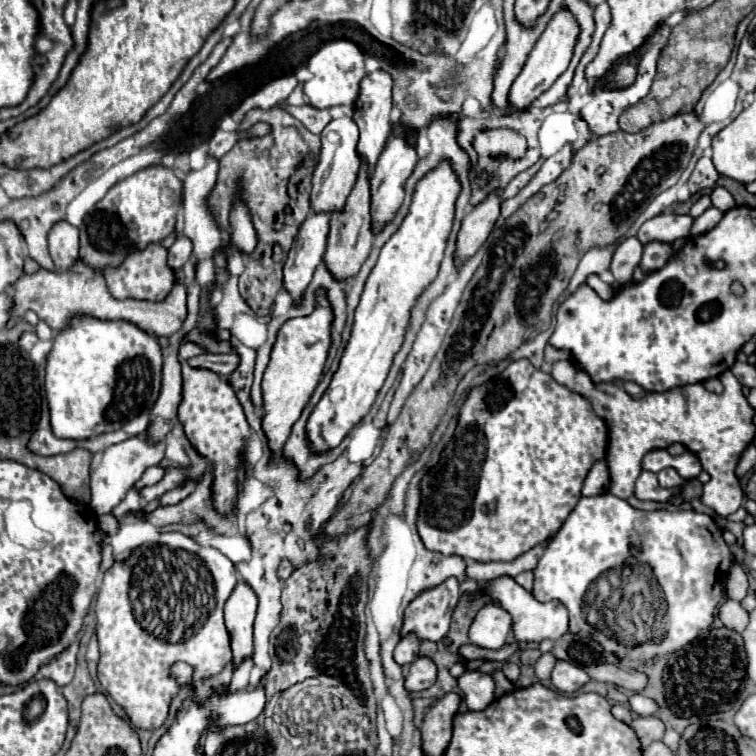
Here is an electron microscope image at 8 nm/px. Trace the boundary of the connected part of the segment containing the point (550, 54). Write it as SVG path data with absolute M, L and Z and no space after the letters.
M562 8L558 10L552 20L548 22L546 30L542 32L542 36L538 38L534 50L530 52L520 76L516 78L516 82L512 84L512 90L510 90L510 102L512 102L512 108L514 110L522 110L524 106L532 104L542 92L546 92L554 82L556 78L568 68L570 60L572 60L572 54L574 54L574 46L576 46L576 40L578 40L578 34L580 34L580 24L578 20L574 18L574 14L568 10L568 8Z

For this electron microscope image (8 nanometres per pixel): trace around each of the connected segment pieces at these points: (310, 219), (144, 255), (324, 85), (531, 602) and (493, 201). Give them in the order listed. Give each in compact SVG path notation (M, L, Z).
M310 212L300 226L294 246L284 266L284 286L294 302L300 302L304 288L310 284L316 266L326 252L326 240L330 232L328 212Z
M148 244L148 248L144 250L132 248L132 252L128 252L120 268L104 268L104 278L110 294L114 298L136 298L136 300L152 300L152 302L164 300L176 282L174 270L168 266L166 256L168 250L162 244Z
M334 40L316 50L308 60L308 70L312 78L304 82L304 94L308 96L314 108L332 108L332 106L352 106L360 94L360 80L366 76L364 54L350 40Z
M498 576L486 588L480 590L482 596L488 596L492 602L502 606L512 616L512 632L518 642L542 642L542 640L558 640L568 632L568 610L558 602L538 602L528 590L524 590L514 578Z
M492 192L476 204L468 216L462 222L462 228L458 232L458 244L456 244L456 262L464 264L488 238L490 230L494 228L494 222L500 216L500 194Z

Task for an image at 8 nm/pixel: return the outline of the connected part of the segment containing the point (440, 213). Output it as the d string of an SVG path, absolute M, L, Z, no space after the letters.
M442 160L434 170L416 182L406 218L380 250L378 262L366 280L360 304L354 314L352 336L342 354L338 372L334 374L326 394L316 404L308 420L306 430L312 448L330 450L338 446L348 430L356 426L374 404L376 394L392 366L392 358L402 346L410 310L416 304L416 298L438 274L446 240L452 232L458 194L458 174L448 160Z

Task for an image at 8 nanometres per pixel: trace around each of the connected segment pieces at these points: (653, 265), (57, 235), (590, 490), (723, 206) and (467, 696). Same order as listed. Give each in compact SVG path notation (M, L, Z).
M648 242L644 246L644 254L642 254L642 262L640 268L644 274L650 274L654 270L660 270L672 256L672 244L668 242Z
M66 220L56 222L48 232L48 250L58 270L68 270L78 260L78 228Z
M598 460L586 480L584 480L584 488L582 488L582 496L596 496L596 494L602 494L610 484L610 476L608 476L608 466L606 466L606 460Z
M720 186L712 190L710 198L712 198L712 206L716 206L716 208L718 208L718 210L722 210L722 212L728 212L730 208L734 208L734 206L736 206L736 202L734 202L732 194L730 194L726 188L720 188Z
M468 670L458 678L458 684L464 692L464 702L472 712L484 710L494 700L494 680L490 674Z

